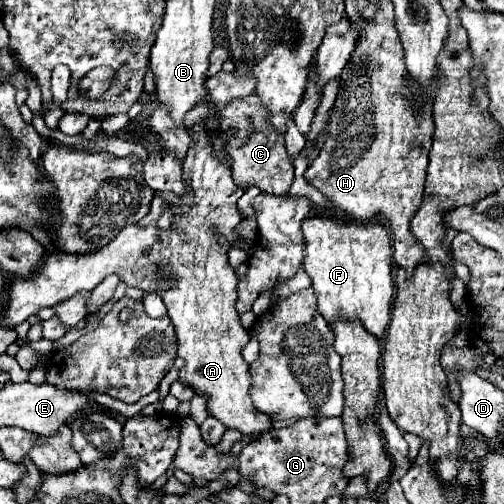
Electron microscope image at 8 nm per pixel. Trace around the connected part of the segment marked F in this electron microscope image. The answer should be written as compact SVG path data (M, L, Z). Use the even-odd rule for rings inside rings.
M313 215L303 221L305 235L305 259L303 269L311 277L315 295L317 295L317 311L325 317L327 323L335 319L343 321L361 321L363 327L373 337L383 337L389 319L391 319L391 299L393 299L393 277L391 277L391 239L387 239L387 231L379 227L379 223L351 223L343 219L335 219L333 215Z

